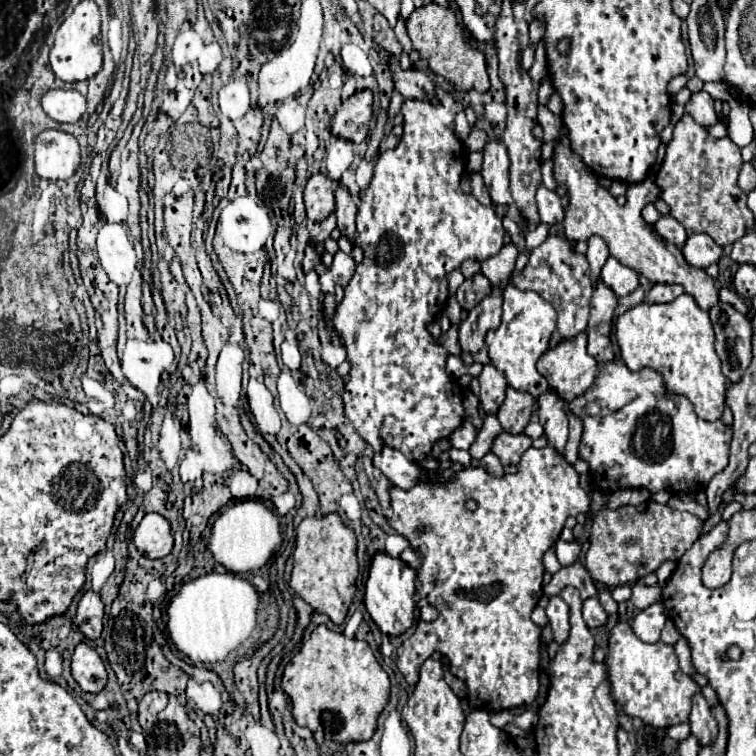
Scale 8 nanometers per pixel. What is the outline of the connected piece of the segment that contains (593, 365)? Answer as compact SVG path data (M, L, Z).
M579 333L571 339L561 339L555 347L547 349L543 353L543 357L539 357L537 369L549 381L549 387L555 389L565 401L571 401L573 397L585 393L593 385L593 381L599 373L597 361L587 353L587 335L585 333Z

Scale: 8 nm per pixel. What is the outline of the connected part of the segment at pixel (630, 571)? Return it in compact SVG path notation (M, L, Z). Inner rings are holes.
M653 501L639 507L627 505L617 511L603 507L595 515L583 565L595 581L607 587L635 583L637 579L657 571L657 567L665 561L679 561L679 557L697 541L701 529L703 521L699 517Z

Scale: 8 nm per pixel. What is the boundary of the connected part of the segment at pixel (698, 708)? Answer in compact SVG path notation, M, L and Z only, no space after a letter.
M695 693L695 697L693 697L693 709L691 709L689 721L691 721L691 733L699 739L701 745L713 743L713 739L717 735L717 721L711 713L709 703L705 701L705 697L701 693Z

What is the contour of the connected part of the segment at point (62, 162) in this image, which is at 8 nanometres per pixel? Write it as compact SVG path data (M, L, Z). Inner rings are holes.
M45 129L35 139L35 171L41 179L69 179L79 167L79 143L71 133Z

